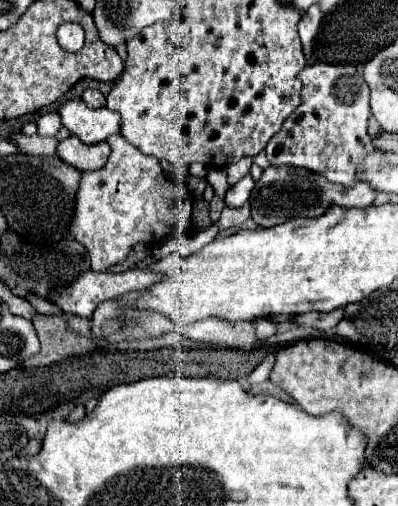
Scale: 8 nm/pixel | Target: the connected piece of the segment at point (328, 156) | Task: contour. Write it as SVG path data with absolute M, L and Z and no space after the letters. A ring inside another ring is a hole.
M332 63L306 65L298 79L302 81L302 103L266 145L270 165L304 167L332 183L356 185L360 181L358 167L376 151L368 135L368 119L372 117L368 83L354 65Z

